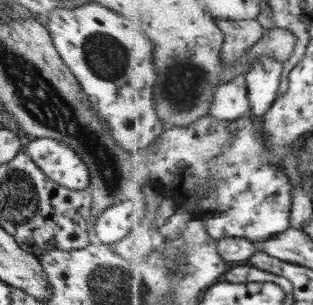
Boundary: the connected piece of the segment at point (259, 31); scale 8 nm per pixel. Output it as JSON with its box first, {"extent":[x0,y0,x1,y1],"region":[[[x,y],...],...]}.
{"extent":[217,19,266,62],"region":[[[217,19],[217,24],[226,35],[222,49],[225,62],[238,62],[247,50],[259,43],[266,35],[266,29],[256,19],[228,20]]]}

